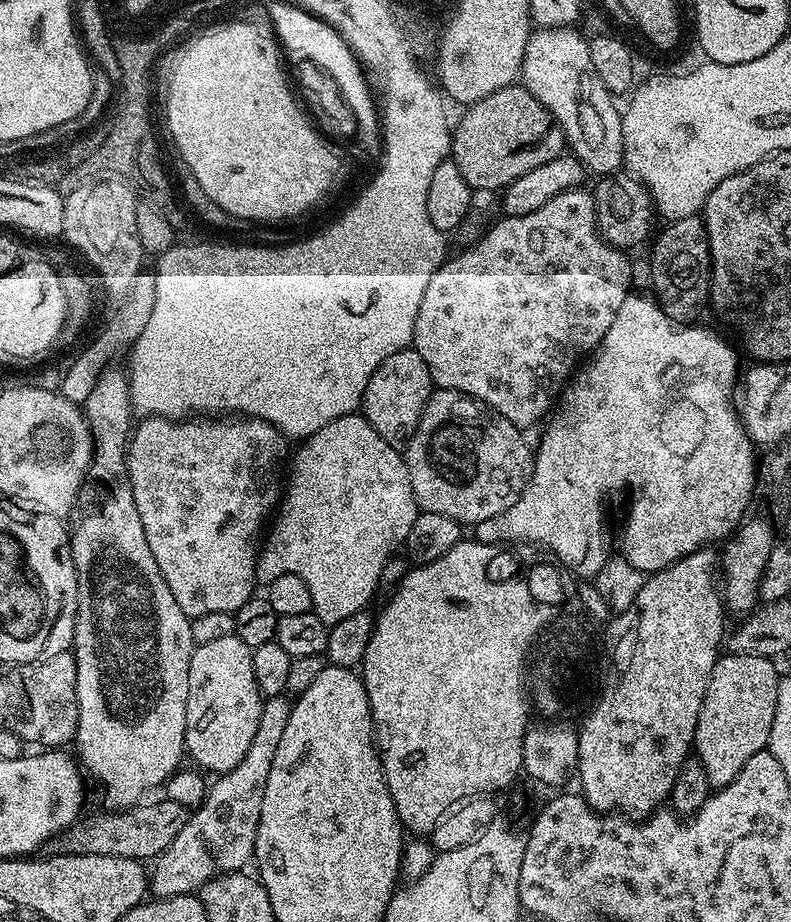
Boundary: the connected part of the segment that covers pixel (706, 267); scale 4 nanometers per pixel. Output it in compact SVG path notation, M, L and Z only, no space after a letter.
M699 215L687 216L681 220L673 220L663 225L660 237L658 235L651 241L652 244L652 288L656 291L656 300L660 308L673 321L676 326L688 326L700 316L700 311L706 308L712 291L712 259L710 246L703 219Z

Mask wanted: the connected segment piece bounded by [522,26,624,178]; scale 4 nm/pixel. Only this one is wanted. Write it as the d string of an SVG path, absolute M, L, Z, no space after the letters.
M537 27L529 35L528 45L524 51L524 66L522 69L522 87L534 94L546 110L558 122L558 126L564 131L564 138L571 155L580 160L589 173L597 172L597 177L603 178L621 171L624 163L624 135L622 134L622 112L611 92L602 86L602 78L594 74L594 62L590 62L590 50L588 40L576 33L575 27L566 28L542 28Z

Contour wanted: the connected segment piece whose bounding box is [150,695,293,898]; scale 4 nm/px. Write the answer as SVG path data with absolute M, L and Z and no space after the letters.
M287 695L270 696L265 699L262 706L262 718L258 718L258 731L254 733L254 739L246 750L246 758L234 766L234 770L219 773L209 783L208 793L200 807L189 815L186 826L178 830L174 842L155 861L150 872L150 892L153 897L187 896L199 893L204 884L210 882L216 876L224 873L239 872L245 867L244 863L253 859L256 851L256 835L258 834L258 818L262 814L262 794L266 790L266 778L270 778L270 762L274 762L274 754L286 730L286 722L290 722L293 701Z

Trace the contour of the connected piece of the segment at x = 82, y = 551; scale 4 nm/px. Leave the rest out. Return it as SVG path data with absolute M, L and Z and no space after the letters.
M116 366L104 368L101 376L97 378L94 390L90 391L90 396L83 402L82 407L84 417L88 420L92 431L94 451L86 473L87 479L93 480L93 484L89 483L82 492L83 503L86 502L88 505L85 506L84 513L80 517L78 517L79 515L75 517L76 525L71 525L70 528L72 561L78 586L76 621L74 622L71 647L71 651L76 657L76 701L78 702L74 748L80 751L78 760L83 771L91 779L93 776L100 783L100 788L104 791L104 800L108 803L105 805L112 810L123 810L141 803L145 799L144 792L150 791L151 788L159 789L168 777L173 776L181 767L180 759L185 759L186 698L190 694L190 658L194 647L193 621L184 613L182 606L178 606L178 602L174 602L174 594L170 594L170 586L166 586L166 578L162 578L162 570L158 570L158 562L154 562L154 554L150 554L150 542L146 542L146 530L142 530L142 518L138 518L138 506L134 506L134 494L128 481L128 441L134 428L134 419L132 420L134 409L128 389L127 375L121 369L119 372Z

